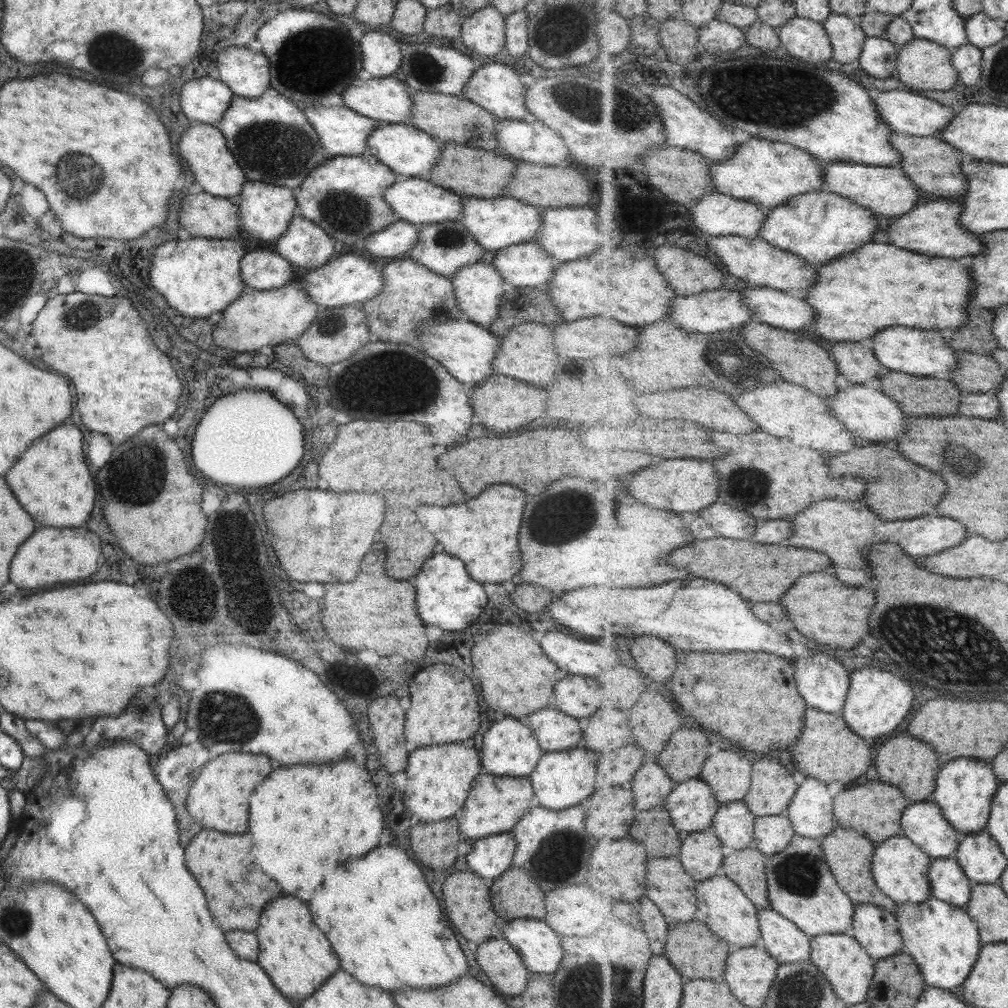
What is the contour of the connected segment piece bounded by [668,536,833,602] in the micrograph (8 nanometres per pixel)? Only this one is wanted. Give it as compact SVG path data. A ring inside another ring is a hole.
M719 536L704 541L697 540L695 546L684 546L668 558L675 568L689 571L691 576L717 580L729 585L739 596L751 602L779 602L787 590L805 572L831 571L833 562L824 552L808 548L793 548L779 544L763 544L755 540L739 540Z

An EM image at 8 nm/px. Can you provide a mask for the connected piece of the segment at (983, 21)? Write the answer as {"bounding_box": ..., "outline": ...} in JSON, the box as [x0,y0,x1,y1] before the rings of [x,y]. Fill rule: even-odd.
{"bounding_box":[966,12,1006,48],"outline":[[[985,12],[977,13],[966,21],[968,42],[979,48],[987,48],[999,44],[1006,36],[1003,23]]]}

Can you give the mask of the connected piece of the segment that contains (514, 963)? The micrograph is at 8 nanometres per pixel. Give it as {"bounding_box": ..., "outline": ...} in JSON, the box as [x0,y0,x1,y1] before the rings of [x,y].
{"bounding_box":[475,940,529,996],"outline":[[[489,940],[477,946],[475,958],[480,969],[499,992],[517,996],[525,990],[529,974],[505,940]]]}

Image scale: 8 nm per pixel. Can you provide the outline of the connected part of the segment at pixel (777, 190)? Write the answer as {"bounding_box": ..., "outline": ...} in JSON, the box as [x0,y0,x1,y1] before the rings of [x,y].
{"bounding_box":[710,137,824,211],"outline":[[[754,137],[738,144],[731,159],[710,165],[717,192],[761,205],[767,211],[787,204],[797,195],[824,190],[823,166],[823,162],[794,144]]]}

